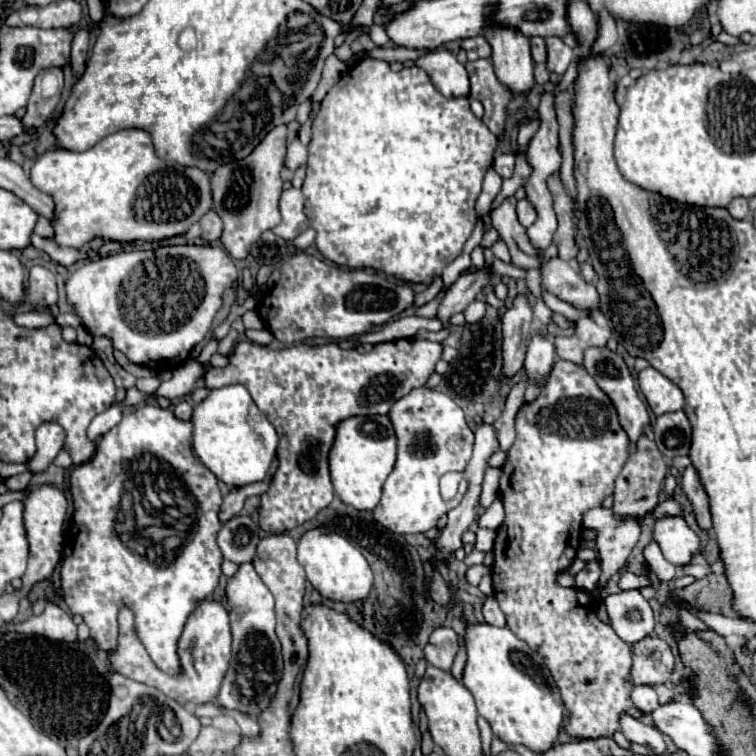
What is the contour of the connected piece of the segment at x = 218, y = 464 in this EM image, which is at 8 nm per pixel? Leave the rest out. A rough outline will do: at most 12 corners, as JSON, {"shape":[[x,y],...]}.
{"shape":[[241,384],[193,408],[193,450],[227,486],[265,480],[277,432]]}

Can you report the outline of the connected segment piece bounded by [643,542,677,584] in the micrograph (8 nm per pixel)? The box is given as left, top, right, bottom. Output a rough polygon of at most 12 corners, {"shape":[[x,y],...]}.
{"shape":[[655,542],[643,550],[651,570],[669,584],[677,576],[675,566],[663,558]]}

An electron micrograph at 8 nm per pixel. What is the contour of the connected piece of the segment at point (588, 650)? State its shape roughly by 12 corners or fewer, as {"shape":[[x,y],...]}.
{"shape":[[559,360],[515,414],[493,594],[573,738],[613,738],[631,644],[561,588],[629,458],[605,392]]}

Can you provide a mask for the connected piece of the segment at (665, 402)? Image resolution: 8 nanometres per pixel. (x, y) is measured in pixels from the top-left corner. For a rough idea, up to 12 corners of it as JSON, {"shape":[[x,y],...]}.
{"shape":[[655,368],[637,382],[655,416],[683,408],[683,392]]}

